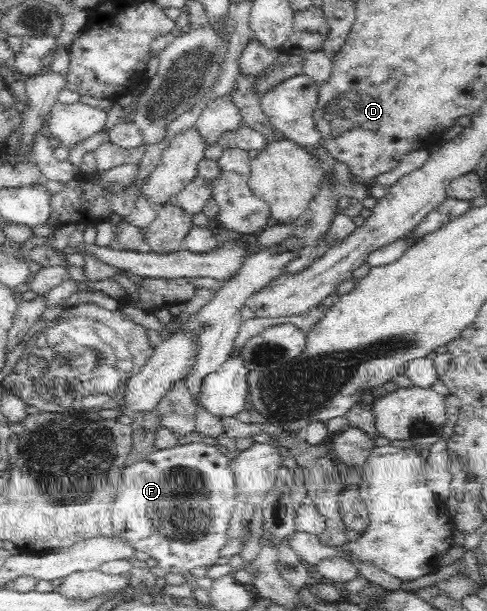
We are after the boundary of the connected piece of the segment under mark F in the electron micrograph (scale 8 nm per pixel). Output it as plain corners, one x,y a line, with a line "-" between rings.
203,442
156,450
146,459
133,460
122,471
122,484
112,508
114,535
129,540
136,551
144,551
150,557
155,557
167,572
183,574
199,565
210,566
220,562
218,551
228,541
225,532
236,503
234,479
228,468
228,460
217,448

